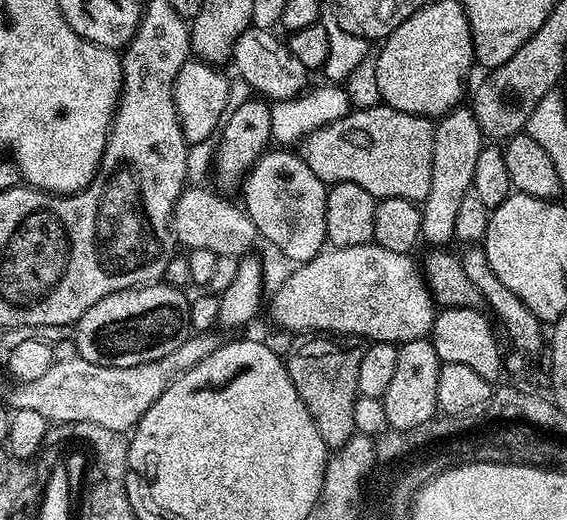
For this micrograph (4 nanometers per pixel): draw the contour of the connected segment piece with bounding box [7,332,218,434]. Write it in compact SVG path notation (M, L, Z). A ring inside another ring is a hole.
M206 332L190 334L170 354L162 354L154 362L142 362L138 366L98 366L86 362L80 355L65 360L53 359L50 370L42 378L26 380L15 385L7 403L12 408L35 410L53 425L74 422L94 422L94 426L106 426L121 434L135 428L136 424L162 398L165 390L190 366L198 366L202 358L214 354L218 347L215 335Z

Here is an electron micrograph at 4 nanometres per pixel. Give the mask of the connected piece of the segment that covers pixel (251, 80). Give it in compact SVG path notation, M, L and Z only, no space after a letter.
M250 26L241 36L237 37L232 47L230 57L231 67L236 67L235 75L249 85L253 93L275 102L284 99L293 99L309 87L308 76L310 69L302 66L294 54L290 54L287 43L275 36L276 32Z

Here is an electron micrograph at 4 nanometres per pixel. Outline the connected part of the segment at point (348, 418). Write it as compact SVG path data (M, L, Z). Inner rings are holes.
M300 334L286 352L286 363L290 382L298 390L298 398L310 410L318 434L329 449L342 447L346 441L357 435L354 426L354 402L358 395L358 365L362 363L365 341L359 338L341 338L335 334Z

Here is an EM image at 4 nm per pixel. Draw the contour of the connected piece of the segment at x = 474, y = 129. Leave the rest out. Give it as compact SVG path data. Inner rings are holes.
M457 106L446 115L439 117L434 124L434 170L430 170L430 194L422 201L420 234L428 246L448 246L453 243L456 231L454 222L462 207L462 198L472 191L474 166L478 154L486 146L484 131L478 126L471 107Z

